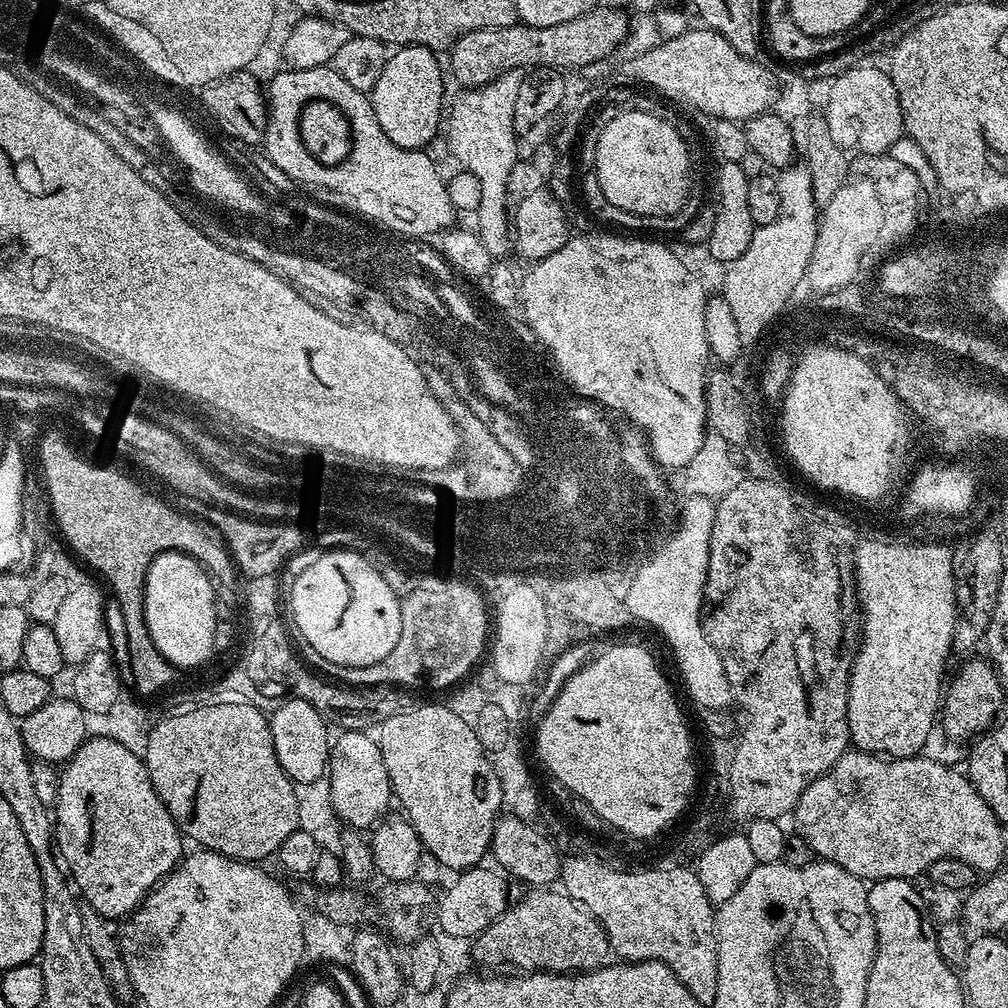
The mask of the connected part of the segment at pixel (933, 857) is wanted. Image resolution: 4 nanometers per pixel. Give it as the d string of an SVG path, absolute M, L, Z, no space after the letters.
M846 751L826 774L802 790L795 816L795 831L810 842L819 859L834 862L865 882L912 880L919 872L927 873L938 858L958 858L978 874L994 873L1005 863L1005 829L982 794L961 769L959 772L940 760L931 760L928 754L885 758L874 752Z

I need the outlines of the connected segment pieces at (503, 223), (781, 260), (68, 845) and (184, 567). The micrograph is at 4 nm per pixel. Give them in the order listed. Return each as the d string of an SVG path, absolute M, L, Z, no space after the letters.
M521 69L504 72L496 80L483 84L483 92L474 90L471 95L451 103L446 116L446 139L455 163L463 171L474 174L481 183L482 198L474 213L474 231L480 237L482 246L493 258L500 258L510 252L510 193L508 183L514 170L518 153L514 130L514 102L518 98Z
M789 165L777 175L777 180L781 195L781 209L778 212L778 218L774 222L770 222L770 226L756 228L750 238L750 246L746 246L746 254L727 261L725 268L728 269L724 272L722 295L726 298L726 302L730 302L730 310L733 311L735 320L738 321L738 334L742 334L742 338L746 342L758 339L763 332L765 335L771 329L770 318L773 316L773 312L780 308L786 294L800 278L806 258L810 258L808 252L800 252L800 250L810 250L808 246L815 243L818 234L820 212L814 202L813 183L807 165Z
M100 736L85 739L83 746L63 765L54 803L54 843L82 899L90 902L98 914L115 922L131 916L145 896L172 873L185 851L180 827L170 818L162 798L158 798L143 759L124 746L122 740Z
M163 552L161 556L154 558L154 562L148 567L148 577L144 583L144 613L150 638L154 638L155 643L160 643L158 650L162 650L164 656L172 656L180 664L204 664L202 658L212 647L212 592L205 581L205 569L201 568L191 554Z

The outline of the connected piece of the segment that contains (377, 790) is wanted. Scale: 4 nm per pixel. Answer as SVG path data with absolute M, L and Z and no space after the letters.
M344 730L339 733L340 737L333 739L328 753L328 771L326 783L332 812L339 820L349 824L357 830L375 829L381 820L385 819L389 811L388 803L393 803L392 783L386 774L386 762L382 762L382 750L380 749L377 737L364 730Z

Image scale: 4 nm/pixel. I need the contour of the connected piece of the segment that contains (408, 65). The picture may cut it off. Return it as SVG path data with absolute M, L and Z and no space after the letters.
M417 44L397 47L389 55L386 66L370 93L378 126L382 126L386 138L390 138L394 146L424 150L441 131L442 113L446 108L446 76L440 73L436 56L433 49Z

